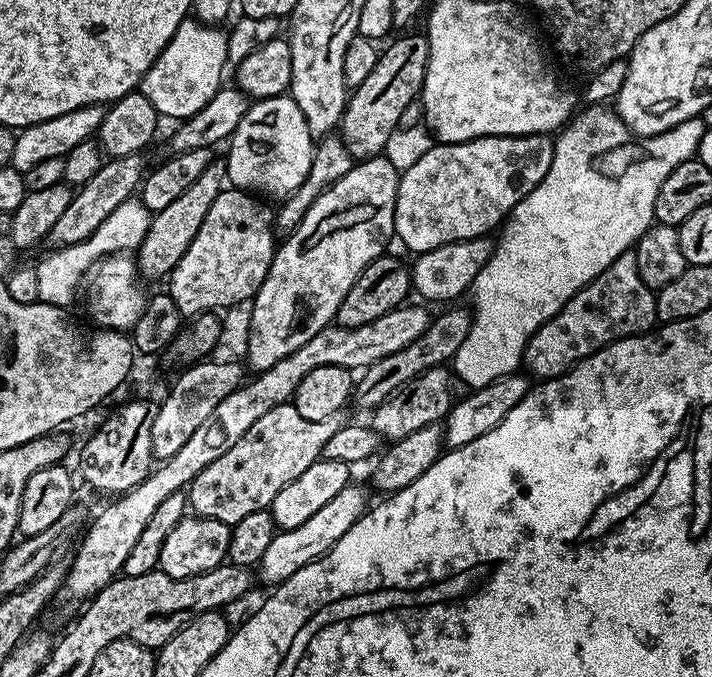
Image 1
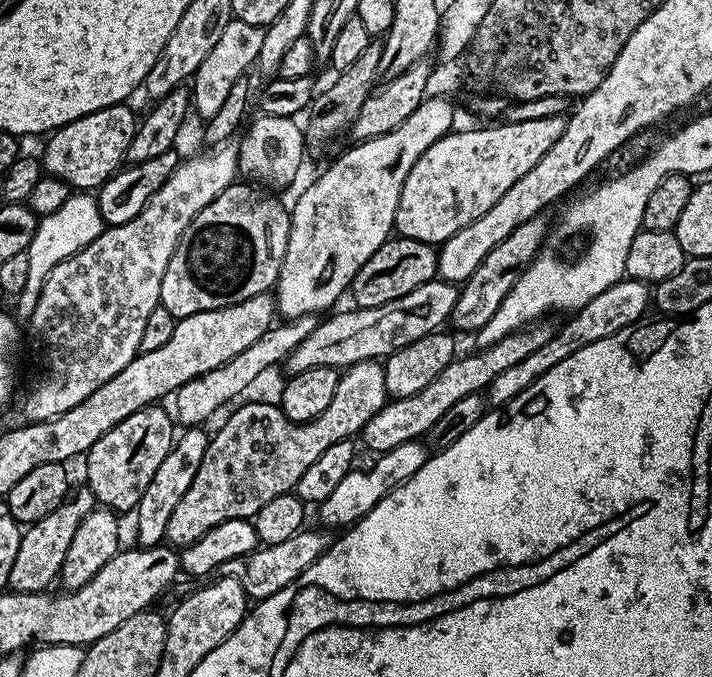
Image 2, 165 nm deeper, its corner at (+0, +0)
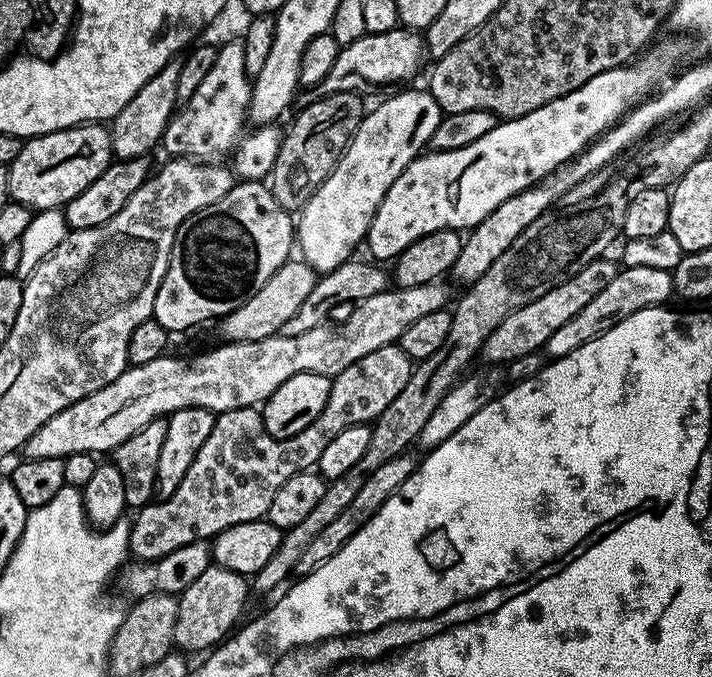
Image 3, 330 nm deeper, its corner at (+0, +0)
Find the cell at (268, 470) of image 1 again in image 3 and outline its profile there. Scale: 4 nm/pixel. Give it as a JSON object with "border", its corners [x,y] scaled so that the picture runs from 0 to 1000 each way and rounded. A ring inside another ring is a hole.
{"border":[[[560,507],[544,508],[537,511],[537,517],[514,523],[514,529],[503,529],[503,535],[486,541],[486,547],[466,557],[463,582],[458,588],[458,600],[452,600],[452,612],[447,612],[447,617],[441,617],[430,635],[413,641],[413,647],[392,650],[379,643],[371,628],[369,613],[360,603],[336,603],[308,610],[301,623],[301,635],[295,635],[295,647],[284,653],[284,665],[278,665],[272,682],[267,682],[267,694],[261,694],[256,712],[250,712],[250,724],[244,724],[244,730],[235,736],[204,744],[187,761],[191,764],[184,764],[180,783],[181,817],[192,829],[221,827],[239,818],[239,812],[250,812],[250,806],[267,806],[267,801],[279,798],[296,799],[312,783],[334,777],[334,771],[375,764],[379,742],[385,742],[385,730],[390,730],[392,721],[413,706],[413,700],[442,693],[458,659],[468,647],[475,647],[480,635],[504,626],[521,628],[531,612],[537,612],[537,606],[542,606],[542,600],[548,600],[548,594],[565,582],[565,570],[576,564],[580,542],[580,532],[562,516]]]}

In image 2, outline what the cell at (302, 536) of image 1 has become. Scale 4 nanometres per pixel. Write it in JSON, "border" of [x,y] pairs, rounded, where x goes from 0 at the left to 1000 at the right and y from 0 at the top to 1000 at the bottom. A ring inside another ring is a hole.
{"border":[[[577,650],[565,659],[553,659],[553,665],[532,669],[524,678],[528,681],[513,697],[504,697],[504,694],[489,697],[486,706],[480,706],[480,712],[475,712],[473,721],[465,727],[463,736],[458,736],[448,744],[449,768],[455,773],[451,775],[483,774],[482,777],[493,777],[499,774],[521,750],[531,747],[531,742],[537,742],[537,736],[542,736],[563,715],[581,706],[581,700],[587,700],[587,694],[593,694],[603,672],[603,663],[590,650]]]}

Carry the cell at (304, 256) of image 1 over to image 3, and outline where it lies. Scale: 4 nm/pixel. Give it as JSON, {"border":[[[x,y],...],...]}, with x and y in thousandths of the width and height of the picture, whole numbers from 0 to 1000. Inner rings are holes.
{"border":[[[562,136],[546,148],[539,148],[528,161],[513,170],[500,196],[489,213],[489,220],[478,229],[478,238],[458,263],[452,275],[435,292],[426,313],[420,315],[419,329],[413,337],[413,349],[419,356],[420,377],[435,391],[445,405],[466,402],[489,384],[496,383],[500,365],[507,365],[508,356],[515,350],[517,335],[537,298],[542,292],[542,281],[553,275],[553,269],[605,214],[610,192],[615,192],[615,180],[621,167],[615,151],[605,136]]]}

